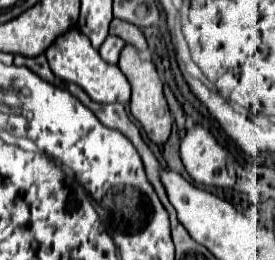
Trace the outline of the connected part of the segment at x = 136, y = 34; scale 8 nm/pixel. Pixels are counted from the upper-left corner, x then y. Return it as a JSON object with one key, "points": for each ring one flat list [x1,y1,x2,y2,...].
{"points":[[111,20,109,28,111,28,109,32,111,32,113,36,119,36,119,38,125,40,127,44,135,46,139,52,147,50,147,42,145,42,145,38,143,38,143,34,141,34,141,30,139,30,137,26,133,26,133,24,129,24,129,22,121,22,121,20]]}

